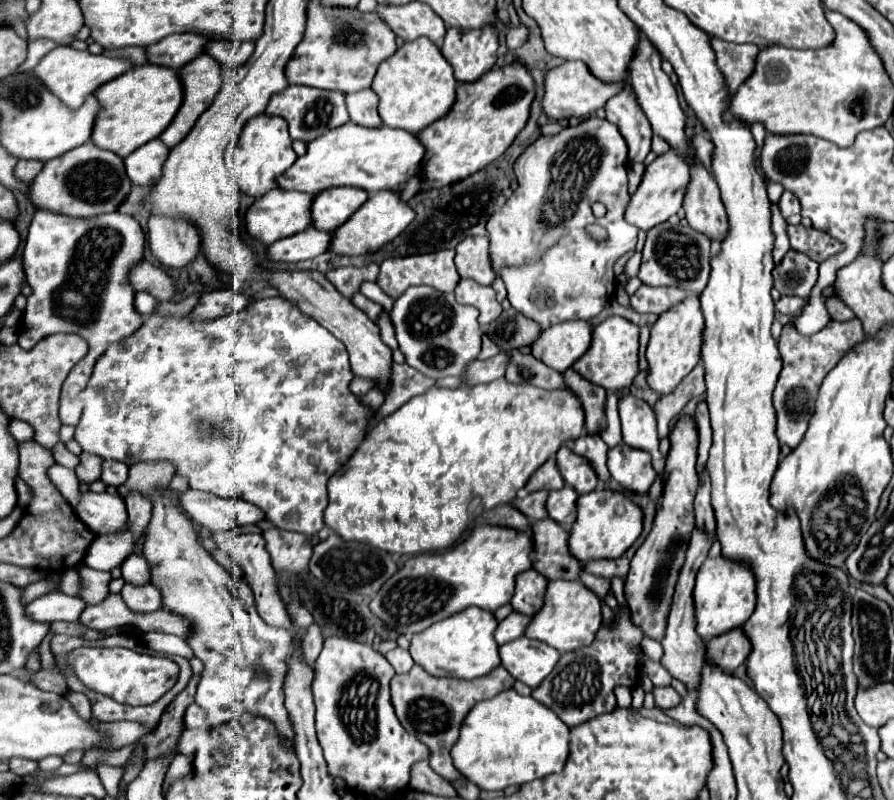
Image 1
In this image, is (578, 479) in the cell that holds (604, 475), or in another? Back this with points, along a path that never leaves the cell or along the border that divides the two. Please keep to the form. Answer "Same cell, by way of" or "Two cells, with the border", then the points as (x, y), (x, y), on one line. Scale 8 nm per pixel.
Two cells, with the border (564, 444), (574, 454), (583, 456), (588, 460), (594, 472), (596, 472), (600, 484)

